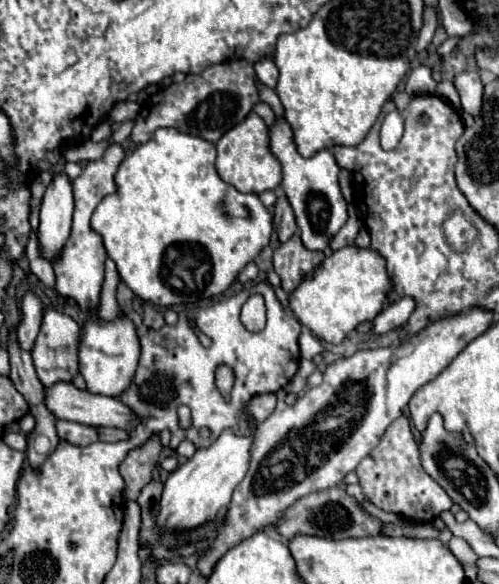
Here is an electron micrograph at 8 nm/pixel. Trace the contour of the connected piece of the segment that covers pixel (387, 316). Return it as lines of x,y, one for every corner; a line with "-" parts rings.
401,297
401,299
395,299
389,307
385,307
375,319
373,319
373,327
371,327
371,333
373,335
381,335
381,333
387,333
391,329
401,329
411,313
415,311
415,301
411,297

